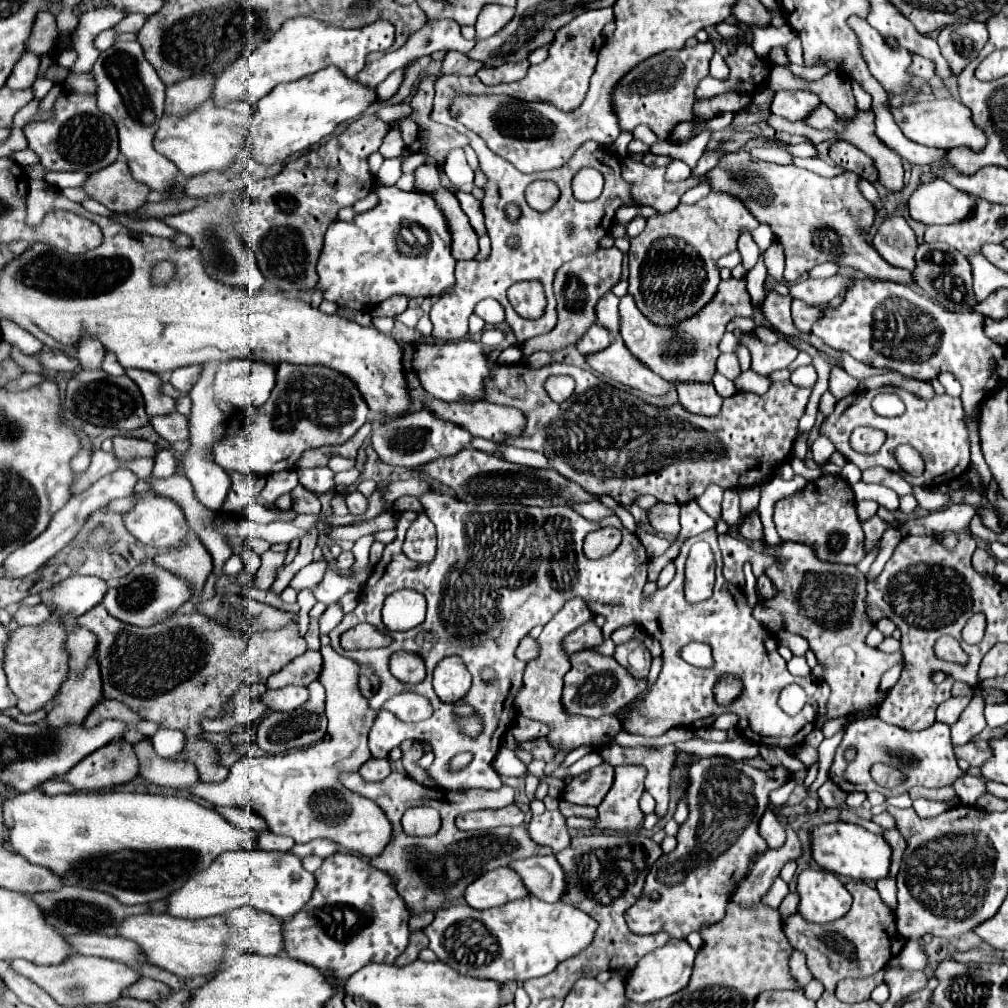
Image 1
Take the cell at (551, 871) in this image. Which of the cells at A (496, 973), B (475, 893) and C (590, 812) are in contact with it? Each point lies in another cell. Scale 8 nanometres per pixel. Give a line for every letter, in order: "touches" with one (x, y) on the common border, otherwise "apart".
A: touches (543, 900)
B: touches (520, 879)
C: apart

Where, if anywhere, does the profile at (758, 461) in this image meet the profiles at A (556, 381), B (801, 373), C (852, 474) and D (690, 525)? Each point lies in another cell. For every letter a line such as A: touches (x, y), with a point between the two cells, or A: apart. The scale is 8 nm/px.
A: touches (563, 400)
B: touches (799, 386)
C: apart
D: touches (688, 502)

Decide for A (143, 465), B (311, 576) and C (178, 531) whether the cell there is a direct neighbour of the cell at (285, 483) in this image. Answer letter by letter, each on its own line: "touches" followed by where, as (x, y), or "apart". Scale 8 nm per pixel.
A: apart
B: apart
C: apart

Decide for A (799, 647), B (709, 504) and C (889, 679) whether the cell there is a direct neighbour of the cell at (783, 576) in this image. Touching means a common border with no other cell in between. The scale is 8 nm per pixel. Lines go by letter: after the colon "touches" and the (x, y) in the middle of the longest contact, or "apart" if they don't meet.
A: touches (799, 634)
B: apart
C: touches (882, 677)

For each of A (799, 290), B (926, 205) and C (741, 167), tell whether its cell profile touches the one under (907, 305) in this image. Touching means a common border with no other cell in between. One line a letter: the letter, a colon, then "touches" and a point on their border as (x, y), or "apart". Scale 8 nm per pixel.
A: touches (840, 295)
B: apart
C: touches (872, 277)

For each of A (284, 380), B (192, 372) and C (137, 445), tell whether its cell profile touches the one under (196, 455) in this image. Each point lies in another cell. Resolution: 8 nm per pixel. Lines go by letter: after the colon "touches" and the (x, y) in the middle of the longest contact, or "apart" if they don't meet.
A: touches (215, 460)
B: touches (198, 376)
C: apart

